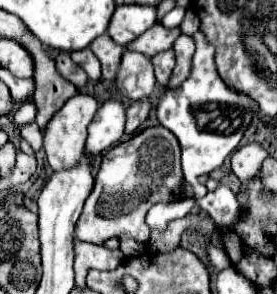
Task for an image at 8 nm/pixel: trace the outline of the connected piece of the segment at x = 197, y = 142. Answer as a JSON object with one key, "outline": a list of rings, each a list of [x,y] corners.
{"outline":[[[200,31],[194,35],[194,41],[196,45],[206,45],[206,57],[192,59],[192,77],[188,77],[178,89],[168,89],[162,95],[156,107],[156,115],[158,121],[166,129],[170,129],[180,141],[184,179],[194,187],[196,199],[200,199],[206,195],[206,189],[196,179],[208,175],[210,171],[218,169],[224,163],[224,159],[238,147],[256,111],[250,95],[234,91],[226,87],[224,81],[220,81],[220,75],[212,61],[214,49],[210,43],[206,43]]]}

